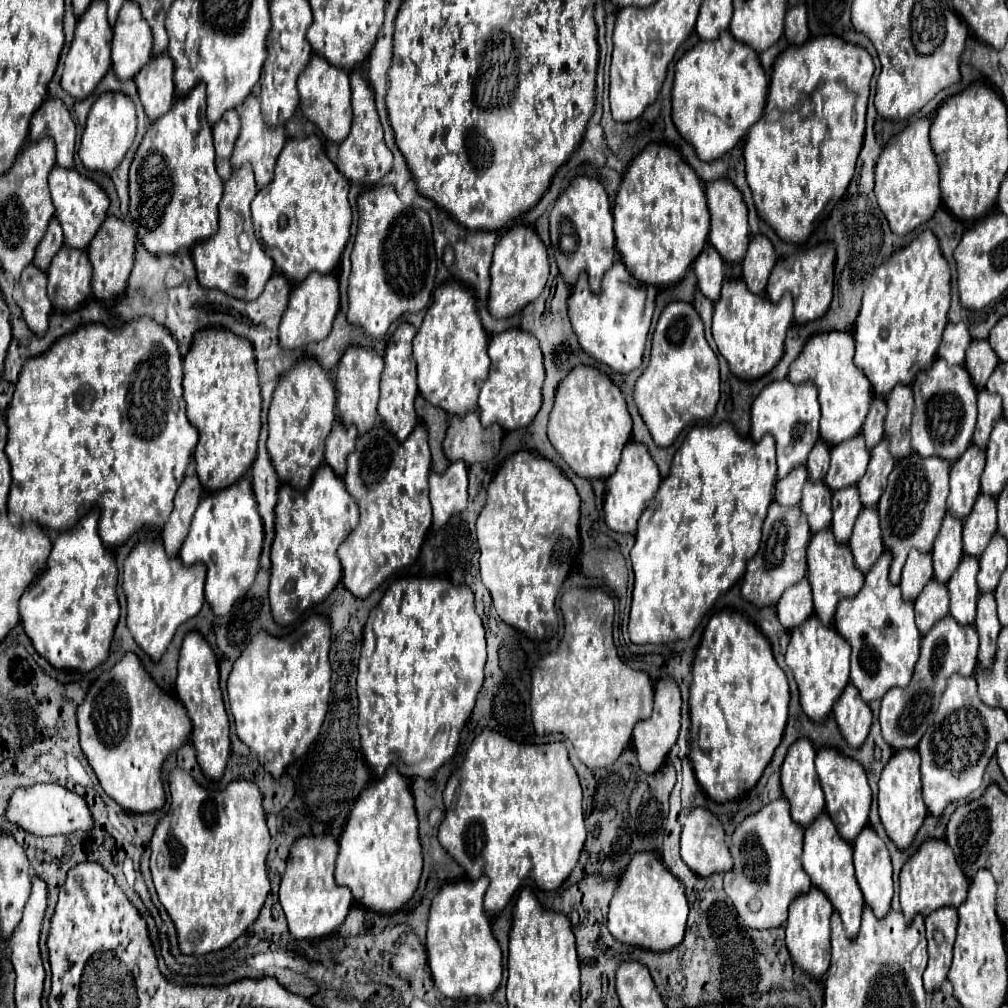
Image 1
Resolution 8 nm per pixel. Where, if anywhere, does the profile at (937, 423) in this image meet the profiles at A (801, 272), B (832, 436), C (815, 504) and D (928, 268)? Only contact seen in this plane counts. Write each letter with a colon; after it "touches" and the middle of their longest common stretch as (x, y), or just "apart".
A: apart
B: apart
C: apart
D: touches (923, 369)

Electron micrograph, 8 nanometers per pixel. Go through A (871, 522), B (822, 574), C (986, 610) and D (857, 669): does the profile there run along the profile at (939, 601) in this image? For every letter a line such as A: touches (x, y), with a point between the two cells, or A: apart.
A: apart
B: apart
C: apart
D: touches (915, 620)

